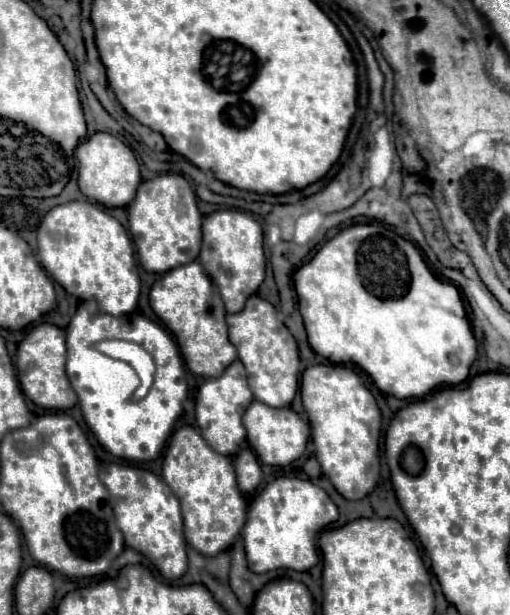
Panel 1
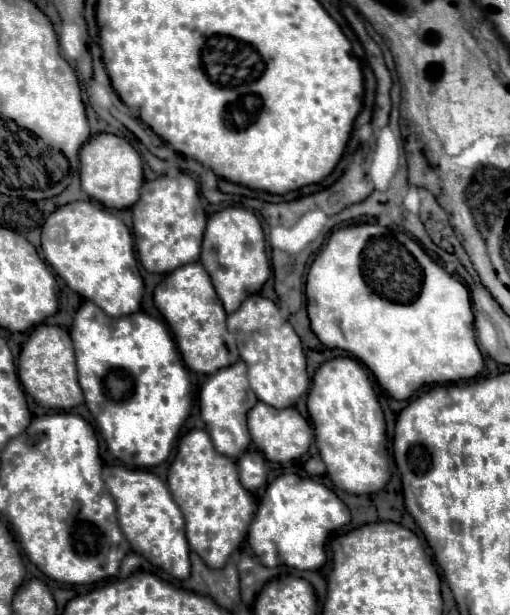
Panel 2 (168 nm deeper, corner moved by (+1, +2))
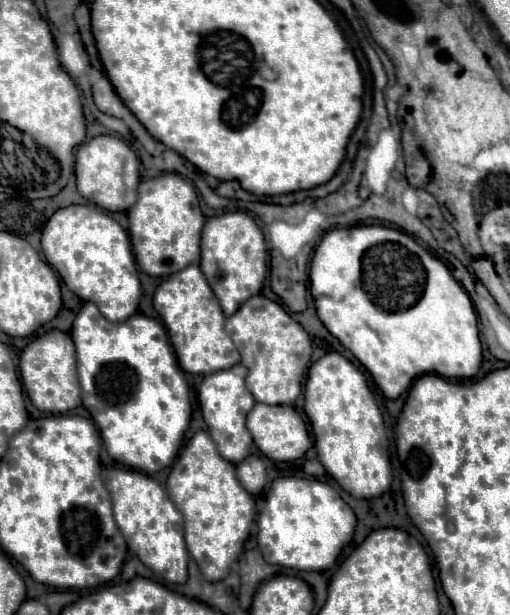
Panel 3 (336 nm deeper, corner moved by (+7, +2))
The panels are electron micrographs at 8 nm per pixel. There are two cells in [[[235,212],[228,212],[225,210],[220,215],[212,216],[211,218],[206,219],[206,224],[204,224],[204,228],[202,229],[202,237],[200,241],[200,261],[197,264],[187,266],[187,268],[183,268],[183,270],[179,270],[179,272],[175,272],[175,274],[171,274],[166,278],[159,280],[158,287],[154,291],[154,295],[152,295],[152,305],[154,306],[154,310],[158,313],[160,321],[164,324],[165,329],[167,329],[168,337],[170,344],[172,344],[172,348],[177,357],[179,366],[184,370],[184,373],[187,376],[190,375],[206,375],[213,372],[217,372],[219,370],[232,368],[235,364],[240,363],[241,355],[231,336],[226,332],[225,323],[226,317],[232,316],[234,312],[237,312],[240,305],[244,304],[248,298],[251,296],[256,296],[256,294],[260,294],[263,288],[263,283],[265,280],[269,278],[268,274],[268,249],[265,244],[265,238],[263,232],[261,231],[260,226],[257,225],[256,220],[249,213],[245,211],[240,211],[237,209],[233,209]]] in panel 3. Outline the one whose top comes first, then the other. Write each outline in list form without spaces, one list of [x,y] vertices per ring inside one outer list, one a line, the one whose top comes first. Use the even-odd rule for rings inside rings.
[[[233,209],[235,212],[225,210],[220,215],[212,216],[206,219],[206,224],[202,229],[202,237],[200,241],[200,269],[203,271],[207,283],[210,284],[211,290],[217,296],[220,306],[226,317],[232,316],[237,312],[240,305],[244,304],[251,296],[260,294],[263,283],[269,278],[268,274],[268,249],[265,244],[265,238],[260,226],[249,213]]]
[[[198,263],[159,280],[152,295],[152,305],[167,329],[179,366],[187,376],[204,376],[240,363],[240,352],[226,332],[225,313]]]

